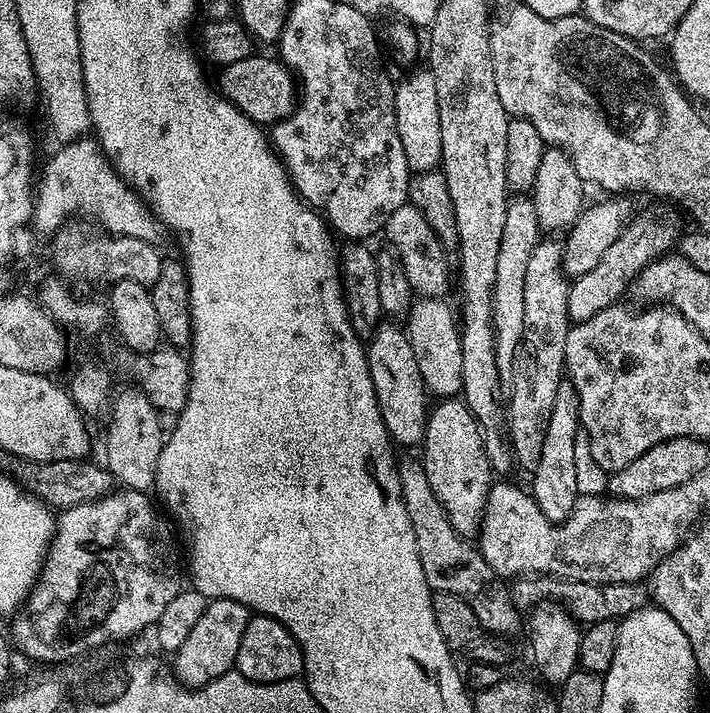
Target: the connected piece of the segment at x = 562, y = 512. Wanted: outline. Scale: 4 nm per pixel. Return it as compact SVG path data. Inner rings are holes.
M565 378L558 386L558 398L554 398L554 410L550 412L550 426L546 426L546 439L542 441L542 458L538 466L531 469L532 488L530 495L538 502L538 510L553 524L563 524L574 510L580 496L578 473L574 467L574 442L582 435L578 394L572 381Z

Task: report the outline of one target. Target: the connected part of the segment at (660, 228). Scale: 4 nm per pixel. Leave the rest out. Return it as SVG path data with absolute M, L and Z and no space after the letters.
M648 212L645 216L637 215L620 233L620 237L602 254L602 262L589 270L587 274L575 277L568 286L568 319L581 324L594 314L613 307L623 292L627 293L632 287L638 273L650 262L669 255L677 247L682 236L680 224L672 212Z

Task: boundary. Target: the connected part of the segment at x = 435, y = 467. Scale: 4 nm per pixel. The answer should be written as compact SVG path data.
M444 398L431 405L422 441L422 463L434 498L442 502L454 530L465 538L480 531L480 520L494 483L490 458L486 458L484 433L467 404L460 398Z

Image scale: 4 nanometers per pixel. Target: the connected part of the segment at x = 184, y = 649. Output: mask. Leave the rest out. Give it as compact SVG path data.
M214 600L198 618L194 630L186 637L186 642L178 646L170 660L170 667L177 680L185 688L201 688L222 674L233 671L238 658L238 646L242 646L242 634L246 634L246 626L250 619L250 609L242 606L242 602L233 600Z

